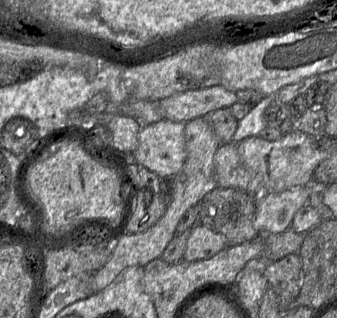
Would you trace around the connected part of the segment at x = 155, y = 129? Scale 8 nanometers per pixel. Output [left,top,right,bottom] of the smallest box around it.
[134,119,186,180]

